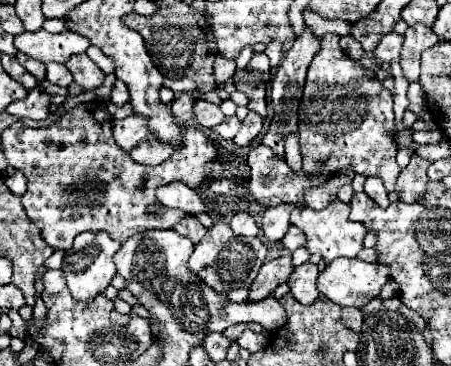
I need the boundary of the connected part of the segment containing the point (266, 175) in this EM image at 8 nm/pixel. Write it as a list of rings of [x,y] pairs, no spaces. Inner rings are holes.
[[[254,146],[250,150],[246,162],[250,166],[250,190],[252,190],[252,196],[264,206],[276,206],[276,204],[284,204],[284,202],[292,202],[292,204],[300,206],[300,204],[304,204],[304,188],[322,184],[328,178],[326,174],[318,174],[314,178],[304,178],[304,172],[292,172],[286,166],[286,162],[276,158],[272,148],[268,148],[268,146]]]

